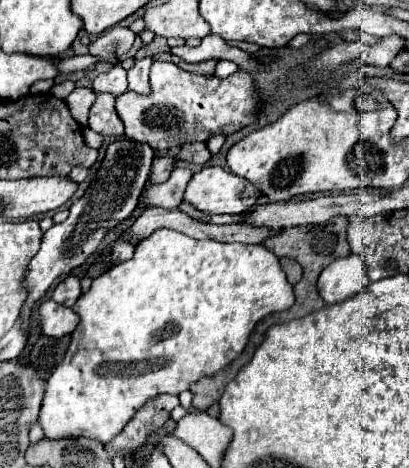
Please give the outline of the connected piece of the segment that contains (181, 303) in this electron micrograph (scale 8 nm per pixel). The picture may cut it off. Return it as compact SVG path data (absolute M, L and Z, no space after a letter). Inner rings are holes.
M156 229L148 239L140 241L136 245L134 257L114 265L112 269L108 269L106 273L98 275L90 289L86 293L82 293L76 303L72 305L72 311L80 317L78 327L72 333L72 341L70 347L62 359L62 363L52 371L52 375L46 381L46 393L44 393L44 401L42 401L42 409L40 409L40 417L38 423L42 425L44 433L48 439L62 439L62 437L90 437L90 439L100 439L102 443L108 443L112 437L116 437L124 425L134 417L134 413L152 397L160 395L160 393L170 393L170 395L180 395L184 389L188 389L194 381L198 381L200 377L208 377L218 373L220 369L224 369L226 365L230 365L246 347L250 333L254 331L256 323L260 319L264 319L270 313L276 311L286 311L294 305L294 291L292 285L286 281L286 275L280 267L278 257L268 251L264 245L244 245L244 243L222 243L222 241L196 241L190 239L186 235L180 235L178 231L172 229Z

